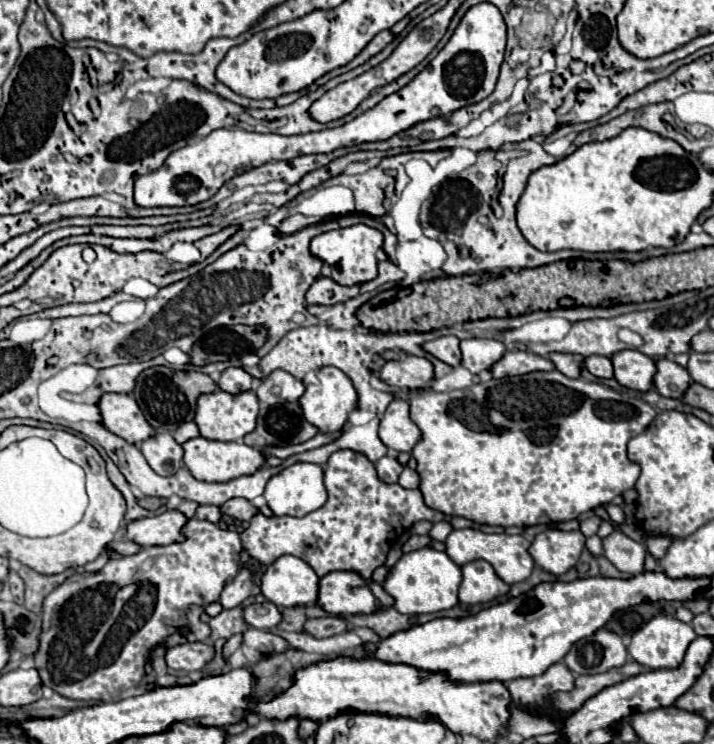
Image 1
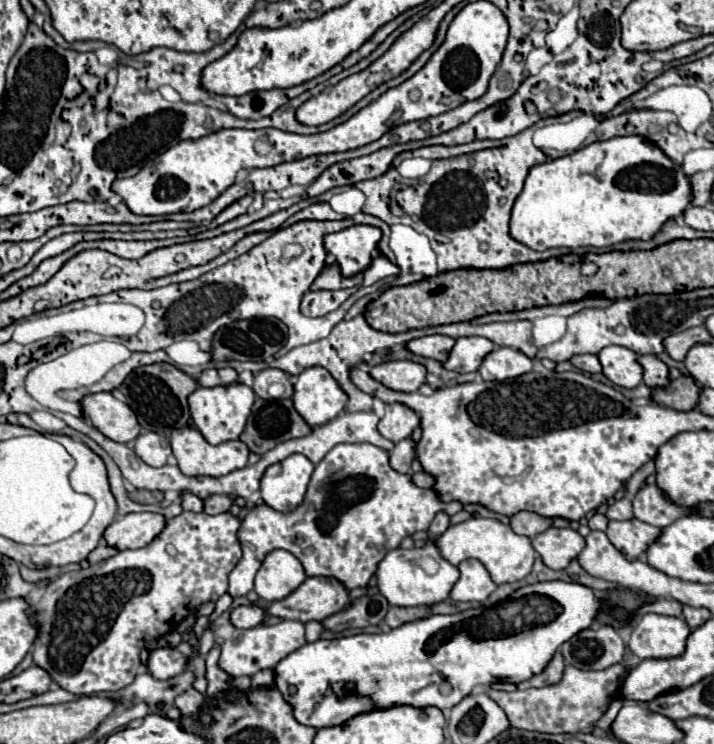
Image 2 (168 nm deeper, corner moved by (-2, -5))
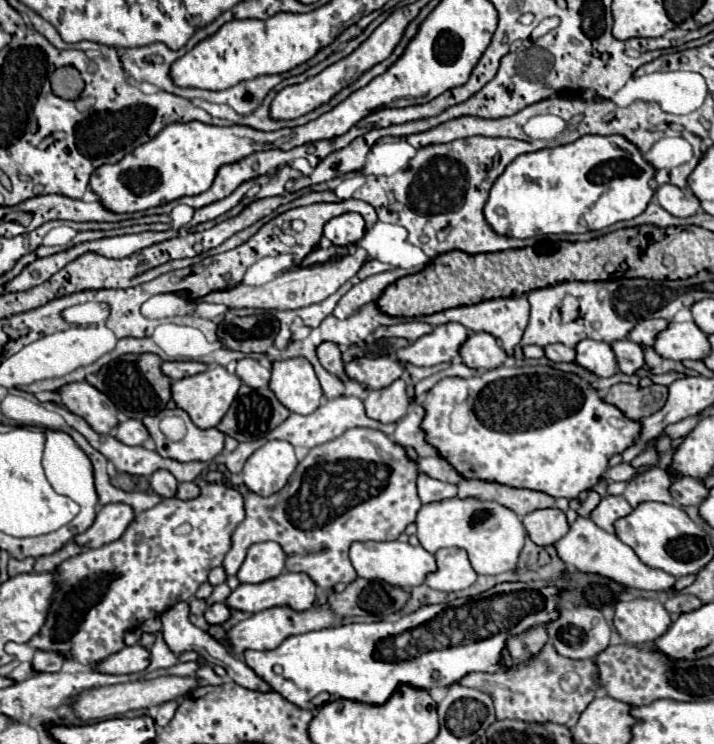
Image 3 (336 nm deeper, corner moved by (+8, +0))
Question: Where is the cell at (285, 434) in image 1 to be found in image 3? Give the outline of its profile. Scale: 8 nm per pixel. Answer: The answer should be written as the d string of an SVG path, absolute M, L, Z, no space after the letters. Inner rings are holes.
M241 385L237 399L217 425L219 431L237 441L255 441L267 437L289 417L289 409L269 389L251 389Z

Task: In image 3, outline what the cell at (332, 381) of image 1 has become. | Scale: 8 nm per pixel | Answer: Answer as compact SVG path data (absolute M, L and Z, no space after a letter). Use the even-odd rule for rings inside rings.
M307 359L275 361L269 389L293 413L311 415L321 405L321 385Z

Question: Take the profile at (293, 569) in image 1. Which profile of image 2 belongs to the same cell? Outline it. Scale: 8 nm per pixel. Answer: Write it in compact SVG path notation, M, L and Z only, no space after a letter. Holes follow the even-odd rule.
M273 550L265 556L257 576L255 576L255 592L259 598L273 602L289 596L303 580L305 570L301 562L287 550Z

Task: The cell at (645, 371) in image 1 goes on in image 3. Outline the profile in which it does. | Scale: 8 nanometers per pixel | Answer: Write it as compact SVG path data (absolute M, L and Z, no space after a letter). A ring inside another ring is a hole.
M583 339L577 347L577 363L591 373L599 377L613 377L617 371L617 359L613 355L613 349L605 341L593 341L593 339Z

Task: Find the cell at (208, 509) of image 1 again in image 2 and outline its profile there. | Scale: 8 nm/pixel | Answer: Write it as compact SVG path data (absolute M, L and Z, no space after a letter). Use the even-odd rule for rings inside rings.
M181 492L179 498L181 498L183 510L191 510L191 512L201 512L201 510L203 510L203 502L201 502L201 498L197 498L195 494L191 494L191 492Z

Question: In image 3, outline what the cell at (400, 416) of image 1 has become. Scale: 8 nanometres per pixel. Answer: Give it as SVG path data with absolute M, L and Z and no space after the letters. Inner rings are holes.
M397 379L389 387L369 391L365 409L367 415L379 423L397 423L409 409L409 397L405 393L403 379Z

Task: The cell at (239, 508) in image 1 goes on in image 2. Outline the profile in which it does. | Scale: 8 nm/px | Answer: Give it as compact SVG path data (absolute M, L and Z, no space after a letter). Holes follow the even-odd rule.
M213 494L209 498L203 498L203 512L207 514L219 514L219 512L227 512L231 508L233 500L229 496L223 494Z

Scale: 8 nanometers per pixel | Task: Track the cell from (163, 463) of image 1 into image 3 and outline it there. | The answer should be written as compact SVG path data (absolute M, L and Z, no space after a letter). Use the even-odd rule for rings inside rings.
M127 419L127 421L117 425L117 439L125 445L137 447L137 445L143 445L149 439L149 431L141 421Z

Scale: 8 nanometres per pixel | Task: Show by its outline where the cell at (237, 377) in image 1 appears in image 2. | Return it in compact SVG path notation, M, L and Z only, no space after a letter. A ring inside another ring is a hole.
M211 368L211 370L203 370L201 376L197 378L199 386L205 388L213 388L213 386L227 386L227 384L235 384L237 380L237 372L233 368Z

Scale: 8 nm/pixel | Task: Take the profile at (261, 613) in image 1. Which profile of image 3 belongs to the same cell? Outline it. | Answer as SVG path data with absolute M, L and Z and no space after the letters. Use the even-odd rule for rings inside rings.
M215 603L215 605L211 605L209 609L207 609L207 613L205 613L205 619L207 619L207 623L211 623L211 625L223 625L227 619L231 617L231 609L229 607L225 607L225 603Z

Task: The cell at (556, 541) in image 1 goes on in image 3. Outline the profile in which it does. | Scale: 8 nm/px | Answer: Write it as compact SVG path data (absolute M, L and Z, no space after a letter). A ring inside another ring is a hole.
M539 509L523 517L523 525L531 541L539 547L555 545L569 531L565 513L559 509Z

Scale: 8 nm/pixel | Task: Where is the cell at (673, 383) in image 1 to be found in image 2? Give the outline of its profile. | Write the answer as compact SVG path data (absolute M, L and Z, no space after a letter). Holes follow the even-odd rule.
M643 354L643 356L639 356L639 364L643 366L643 382L649 388L655 388L659 384L667 384L669 382L669 370L657 356Z

